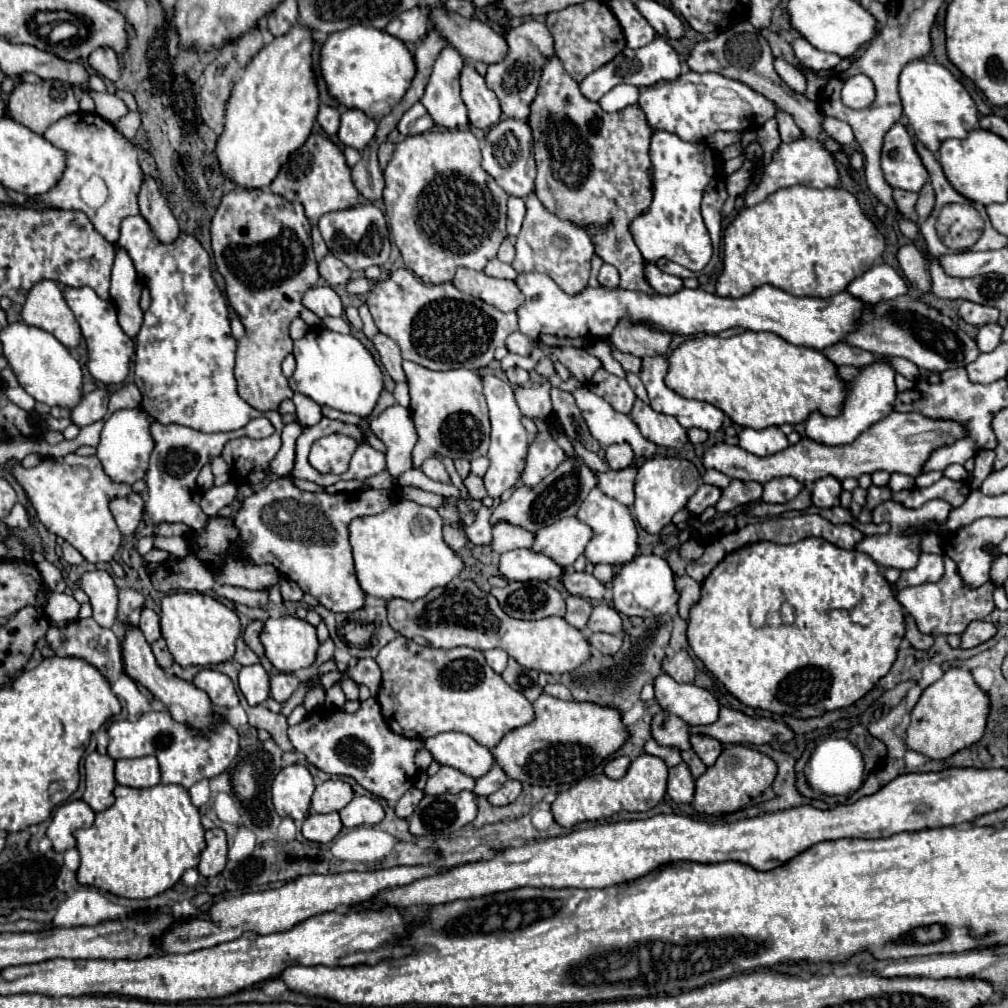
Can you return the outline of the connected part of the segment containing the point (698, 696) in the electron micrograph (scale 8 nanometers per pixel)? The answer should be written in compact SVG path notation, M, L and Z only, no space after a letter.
M660 674L654 680L654 692L658 704L690 726L704 726L718 720L716 698L696 684L678 684L672 676Z

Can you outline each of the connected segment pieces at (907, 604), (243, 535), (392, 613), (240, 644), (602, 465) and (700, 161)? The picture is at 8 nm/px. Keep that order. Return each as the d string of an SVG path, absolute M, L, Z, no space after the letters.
M944 556L944 564L946 564L946 572L940 582L902 588L896 594L896 600L916 620L918 630L924 634L930 634L930 636L962 634L972 620L986 620L990 616L990 612L996 608L992 602L992 590L994 590L992 582L986 582L984 586L974 588L974 590L966 588L958 576L954 562L948 556Z
M278 478L272 480L266 488L254 492L244 498L236 516L234 526L238 528L238 538L234 544L238 546L240 556L252 560L254 564L274 564L282 576L294 580L302 592L312 594L322 606L332 612L354 612L364 606L364 592L356 580L352 548L348 542L348 524L352 518L370 516L384 512L390 504L394 504L394 494L390 490L358 490L358 492L340 492L340 494L324 494L324 492L302 492L292 480Z
M454 578L444 588L434 588L420 600L408 602L402 598L392 598L388 604L388 622L392 628L418 642L420 646L432 648L456 648L468 646L474 650L490 650L502 648L512 656L520 666L548 672L548 674L564 674L590 658L590 644L586 636L572 628L564 618L542 618L542 620L514 620L510 618L498 604L498 600L482 592L476 582Z
M238 636L236 640L236 654L234 654L234 660L240 662L242 666L250 666L250 664L258 664L260 658L246 646L246 642L242 640L242 636Z
M572 440L572 446L574 446L574 450L576 450L576 454L592 468L592 470L598 470L598 472L606 472L608 470L608 464L604 462L604 460L600 460L598 458L598 454L594 454L594 452L590 452L590 450L586 450L578 440Z
M656 132L650 144L652 202L648 210L630 222L634 244L646 262L668 258L692 272L702 270L712 258L712 242L700 216L700 200L708 182L716 176L716 152L704 142L684 142L676 134Z

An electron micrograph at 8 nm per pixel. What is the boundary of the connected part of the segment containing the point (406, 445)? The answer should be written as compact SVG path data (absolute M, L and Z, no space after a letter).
M394 404L386 408L378 416L366 416L364 418L370 424L370 430L376 438L380 438L386 446L386 468L388 472L398 478L408 468L412 468L412 448L418 440L418 434L414 430L414 422L410 418L410 412Z

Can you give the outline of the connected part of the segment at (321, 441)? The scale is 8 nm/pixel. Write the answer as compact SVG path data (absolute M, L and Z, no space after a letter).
M330 434L322 436L314 442L310 450L310 464L318 472L332 472L344 474L348 470L348 462L356 450L358 442L344 434Z

